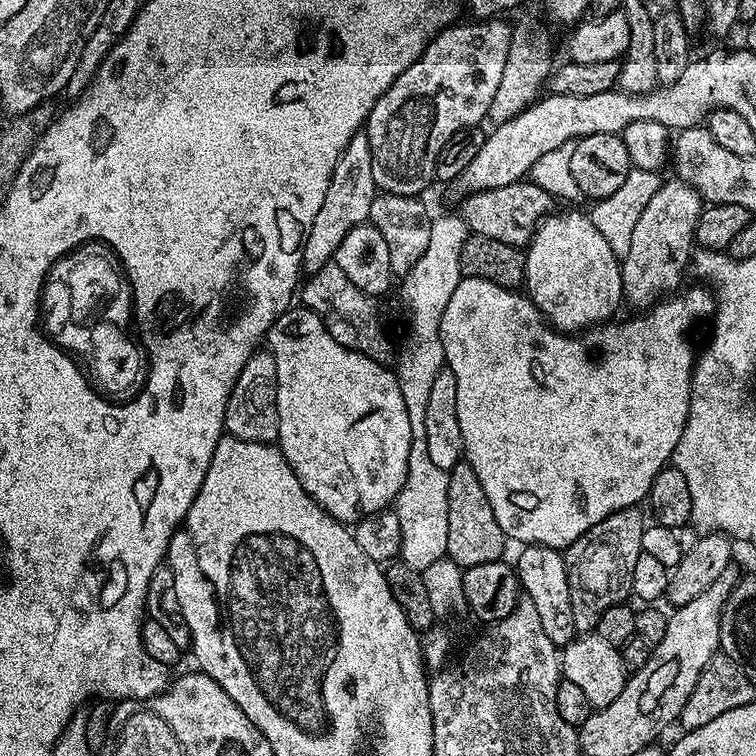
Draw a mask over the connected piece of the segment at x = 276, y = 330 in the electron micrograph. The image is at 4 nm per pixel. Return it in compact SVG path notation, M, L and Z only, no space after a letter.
M303 306L288 308L273 322L266 344L274 358L274 366L278 366L278 447L294 474L298 474L298 482L302 482L306 494L310 494L310 498L314 498L314 502L318 502L324 512L329 512L345 526L355 525L358 520L385 511L402 490L410 462L410 417L406 414L406 402L402 402L402 390L396 381L396 372L391 367L372 364L364 360L364 356L352 356L352 352L344 352L340 344L332 344L332 340L328 340L328 332L320 328L318 314Z

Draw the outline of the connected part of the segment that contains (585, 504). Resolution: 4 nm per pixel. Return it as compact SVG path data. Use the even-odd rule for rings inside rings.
M473 276L461 278L458 286L454 286L454 294L450 294L450 302L446 302L446 314L442 314L440 341L444 347L445 365L454 374L454 382L458 386L458 430L462 430L464 460L472 467L474 474L478 474L478 482L482 482L482 491L490 501L494 518L498 518L498 526L502 526L509 541L521 540L519 543L524 546L541 544L563 550L582 538L586 530L598 526L602 518L610 518L610 514L618 510L635 508L647 501L654 478L671 461L682 438L682 430L686 430L690 414L694 351L688 341L688 331L695 320L704 320L707 316L709 319L715 313L718 303L711 287L700 287L704 288L685 287L675 294L665 295L650 310L632 314L636 316L629 320L617 319L579 334L569 334L556 331L531 299L519 291Z

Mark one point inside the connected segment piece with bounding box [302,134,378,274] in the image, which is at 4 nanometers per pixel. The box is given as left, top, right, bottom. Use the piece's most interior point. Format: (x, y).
(352, 190)

